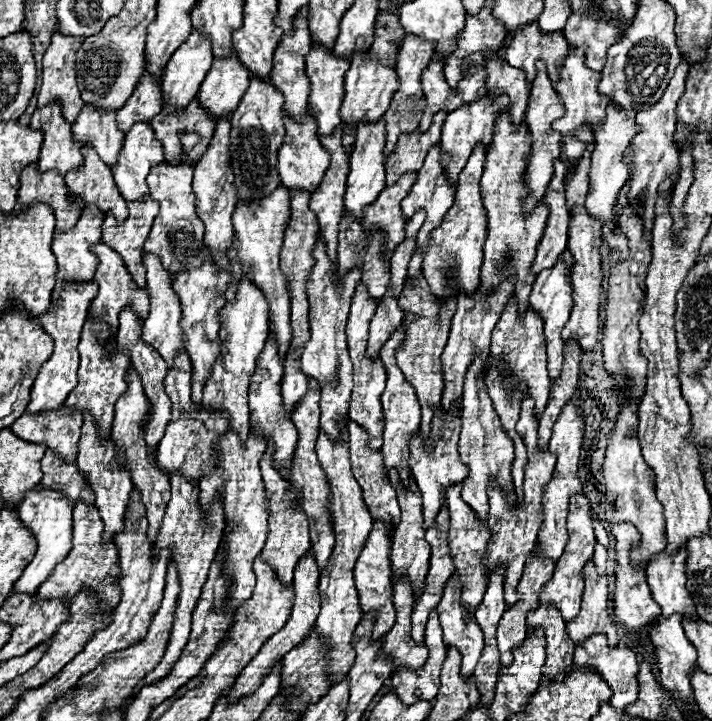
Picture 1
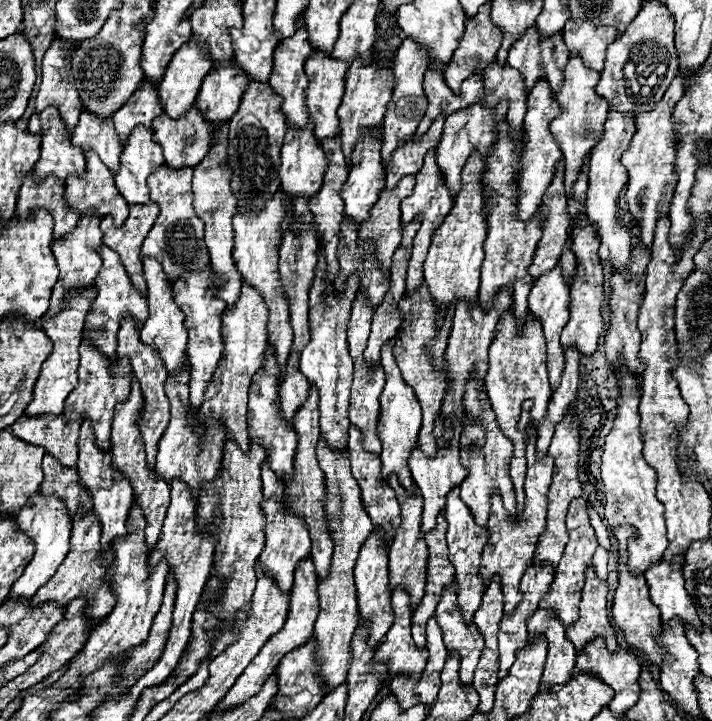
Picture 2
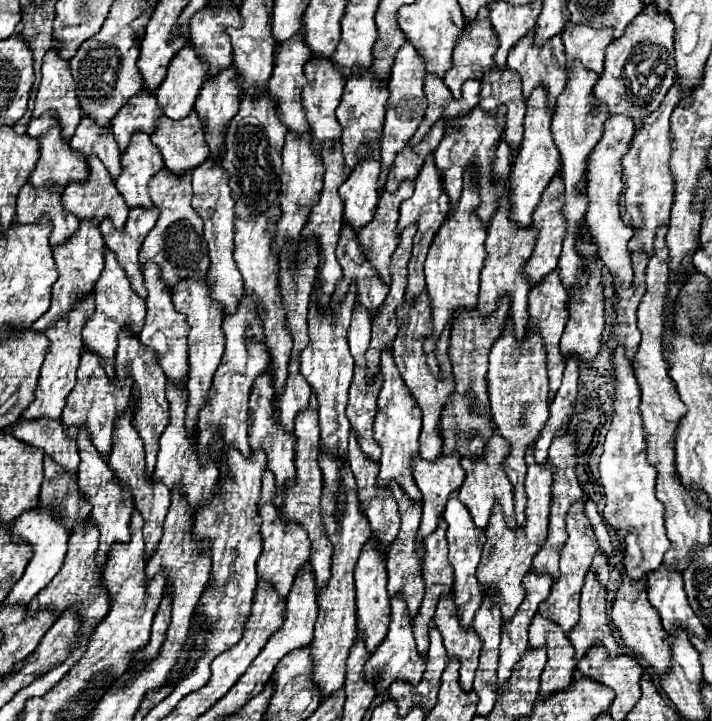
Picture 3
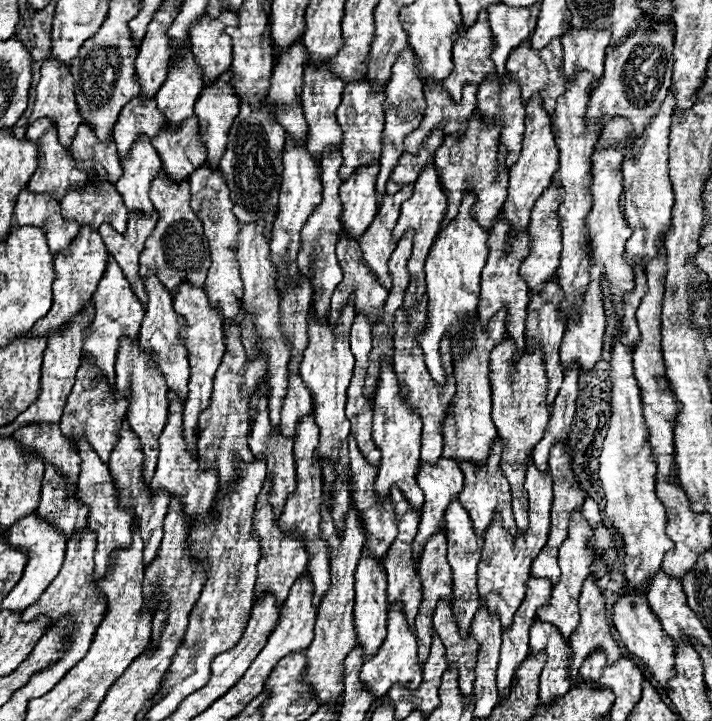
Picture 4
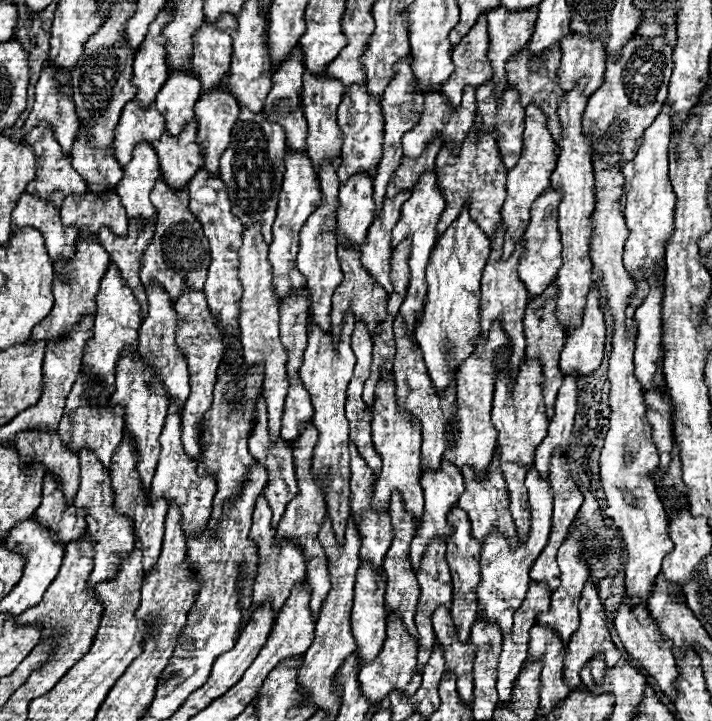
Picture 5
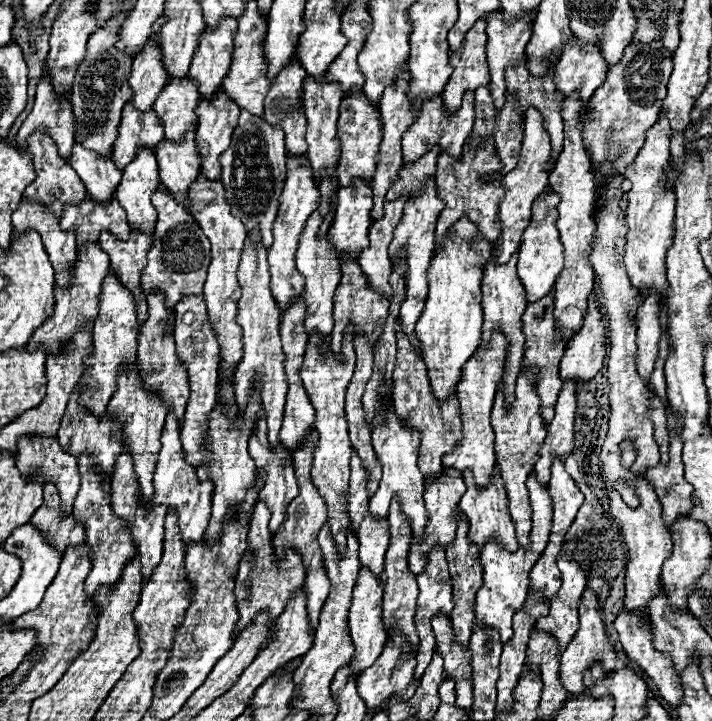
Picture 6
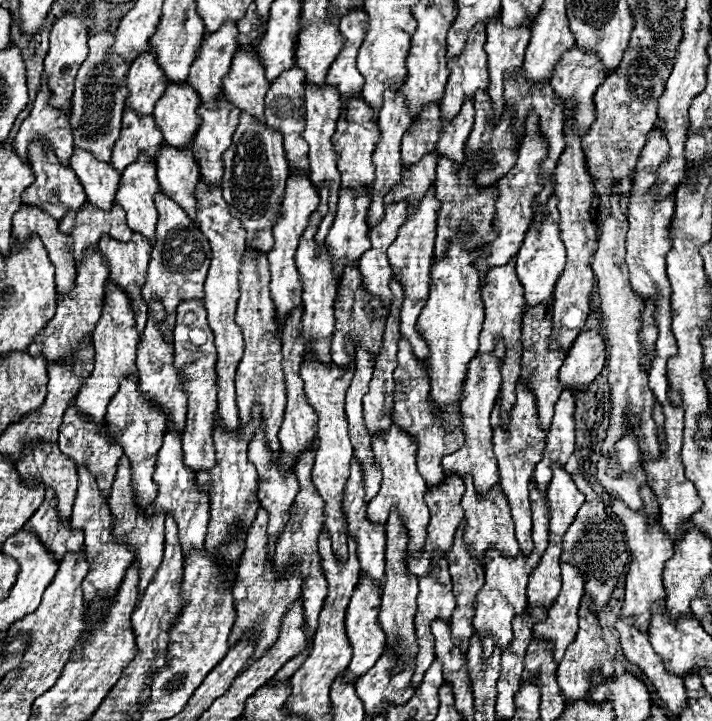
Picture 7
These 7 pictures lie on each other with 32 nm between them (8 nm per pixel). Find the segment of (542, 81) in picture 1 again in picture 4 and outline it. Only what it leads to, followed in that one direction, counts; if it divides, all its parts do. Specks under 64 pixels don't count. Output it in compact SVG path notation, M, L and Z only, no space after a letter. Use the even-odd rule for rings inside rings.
M534 94L526 104L526 132L522 140L522 152L518 162L508 172L510 184L508 184L508 198L504 202L504 216L516 232L528 228L532 206L552 182L556 170L558 170L558 148L554 144L554 134L550 130L550 114L544 110L540 96Z

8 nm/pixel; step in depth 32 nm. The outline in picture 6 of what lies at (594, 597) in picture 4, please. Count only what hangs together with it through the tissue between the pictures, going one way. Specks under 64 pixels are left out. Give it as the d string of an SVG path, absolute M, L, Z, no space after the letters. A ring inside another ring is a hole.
M586 588L580 600L580 628L572 638L572 644L568 644L564 656L562 656L562 666L560 666L560 682L566 686L568 694L584 694L586 686L582 682L582 672L586 668L590 668L594 662L604 660L610 656L610 642L608 642L608 634L606 634L606 626L602 620L602 608L596 600L596 594Z

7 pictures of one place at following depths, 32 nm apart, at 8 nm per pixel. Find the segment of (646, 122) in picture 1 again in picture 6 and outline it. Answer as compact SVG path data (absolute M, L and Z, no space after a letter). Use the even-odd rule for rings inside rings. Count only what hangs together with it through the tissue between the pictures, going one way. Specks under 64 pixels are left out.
M664 114L658 116L656 124L646 132L644 146L640 148L634 164L626 168L624 178L630 180L632 188L628 190L628 206L626 206L626 224L630 228L626 236L626 254L624 264L628 270L628 276L636 288L646 286L648 290L662 292L662 308L664 308L664 296L668 290L666 282L666 250L668 244L672 244L672 220L674 220L674 192L666 186L664 180L664 168L668 166L670 158L670 124Z

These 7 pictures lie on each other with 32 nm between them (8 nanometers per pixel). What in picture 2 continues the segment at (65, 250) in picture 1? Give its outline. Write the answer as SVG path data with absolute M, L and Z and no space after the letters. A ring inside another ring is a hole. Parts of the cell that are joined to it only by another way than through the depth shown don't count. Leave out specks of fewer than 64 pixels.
M92 214L92 216L84 216L78 226L74 228L72 234L62 236L60 240L56 240L52 244L52 252L56 256L60 274L58 274L58 282L52 288L52 300L50 300L50 310L46 312L46 316L54 316L62 306L64 306L64 294L68 288L76 288L76 286L92 286L94 278L102 266L100 254L96 252L96 248L102 244L102 232L100 232L100 222L102 218Z

